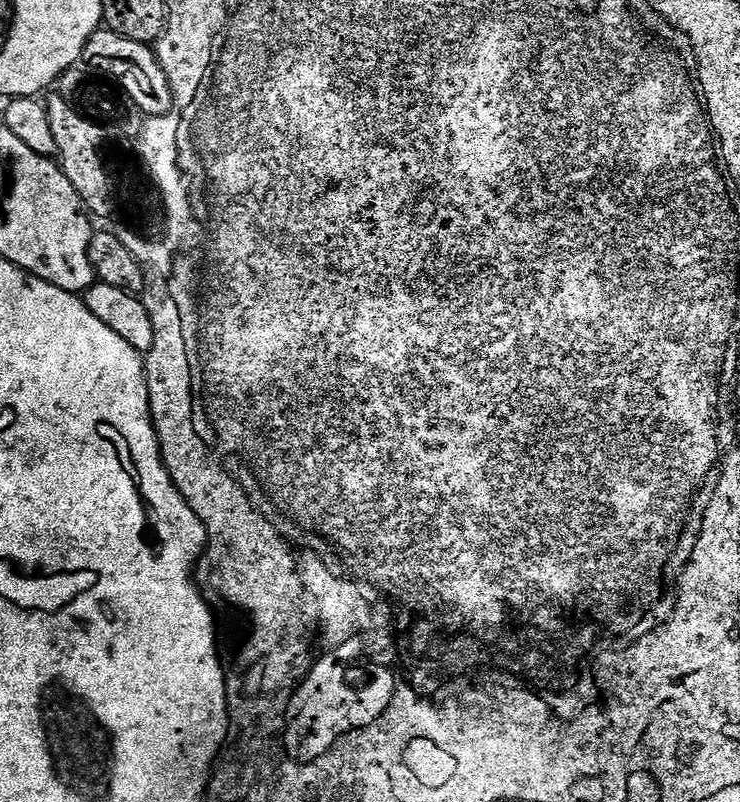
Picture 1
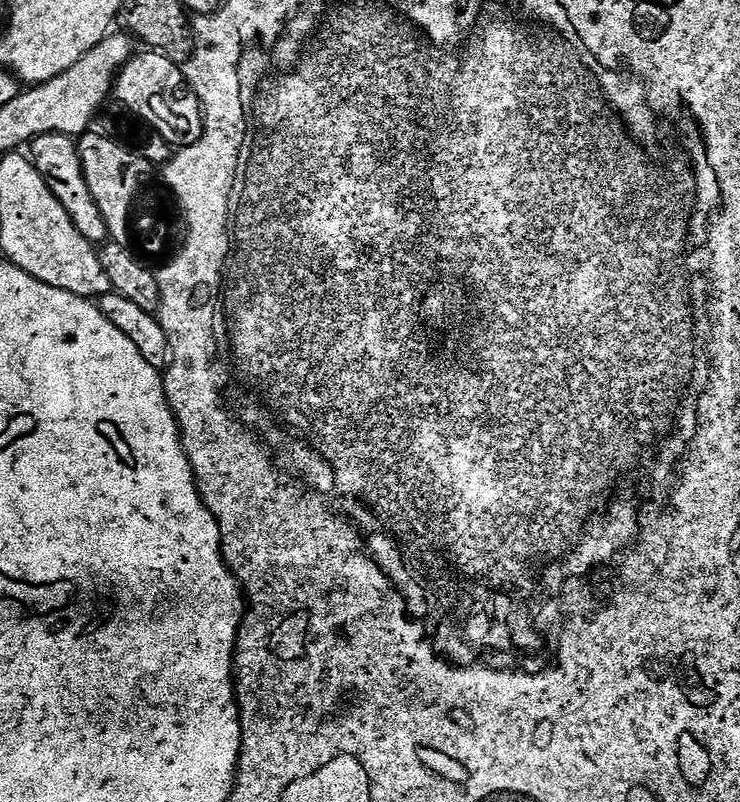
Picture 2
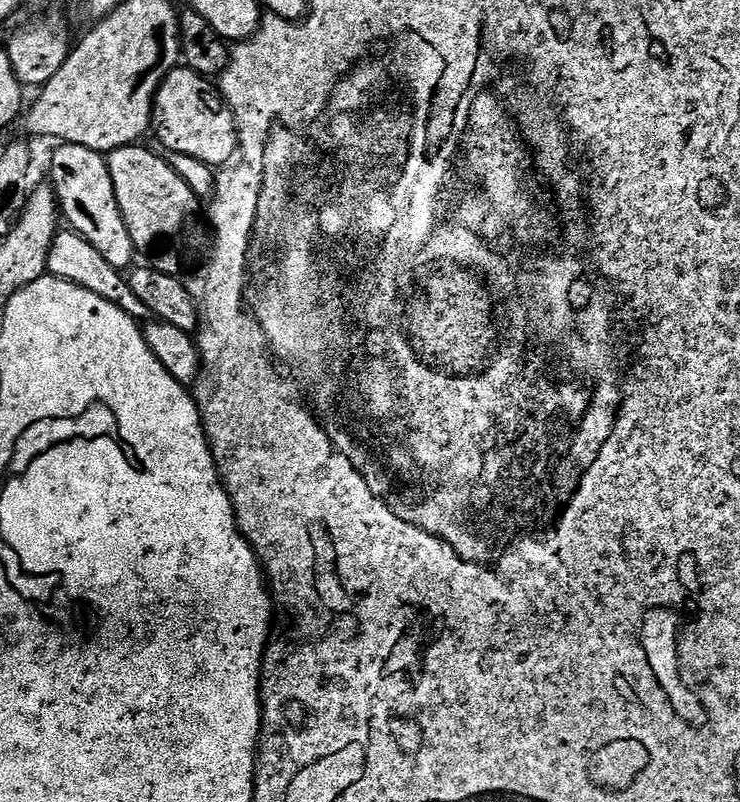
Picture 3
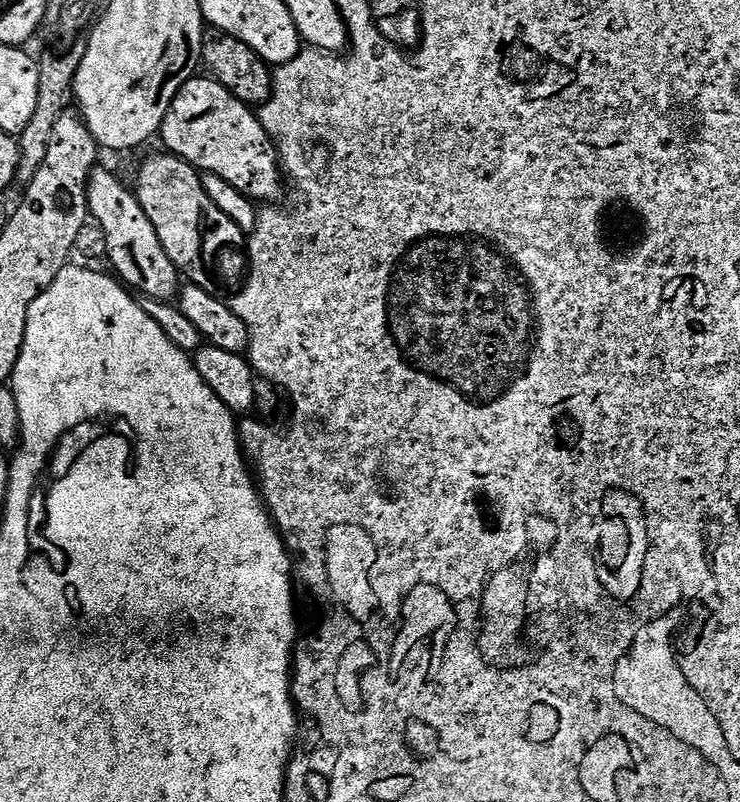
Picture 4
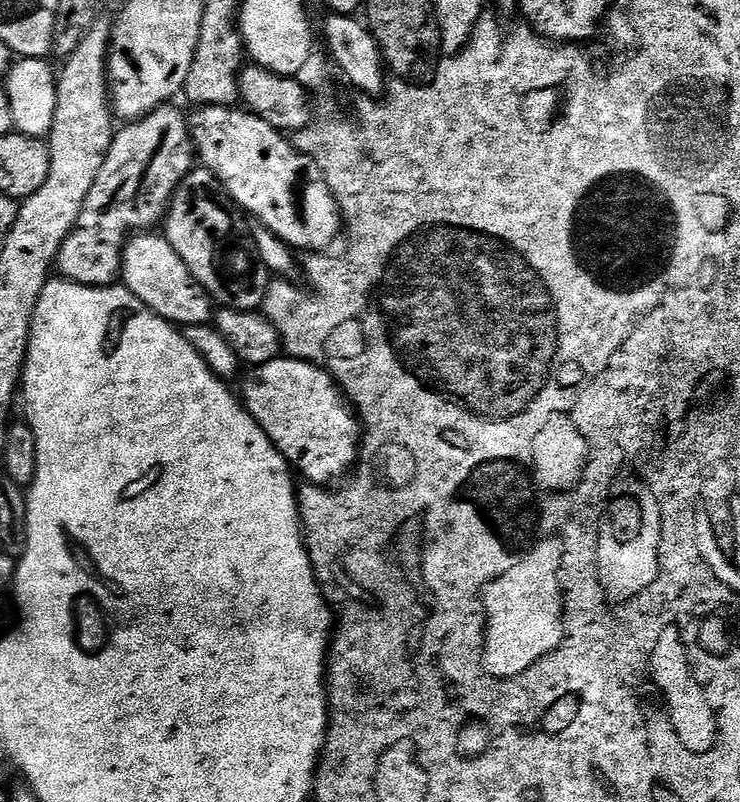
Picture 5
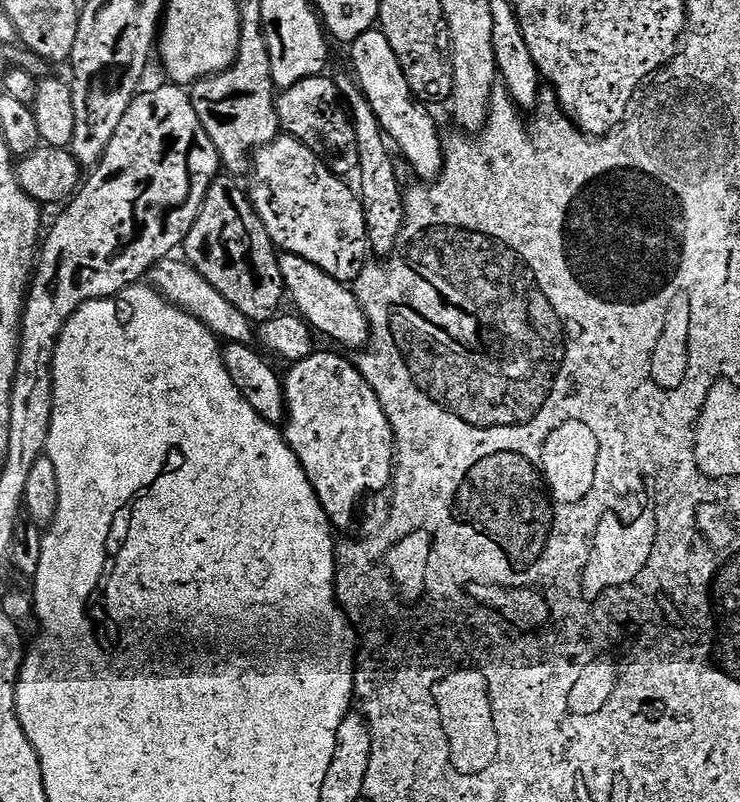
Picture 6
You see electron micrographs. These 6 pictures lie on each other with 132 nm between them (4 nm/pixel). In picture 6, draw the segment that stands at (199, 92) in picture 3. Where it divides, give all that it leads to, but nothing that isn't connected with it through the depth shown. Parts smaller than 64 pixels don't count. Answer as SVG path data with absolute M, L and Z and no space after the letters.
M281 134L254 152L250 199L277 249L314 262L336 280L355 282L370 256L359 195L306 145Z

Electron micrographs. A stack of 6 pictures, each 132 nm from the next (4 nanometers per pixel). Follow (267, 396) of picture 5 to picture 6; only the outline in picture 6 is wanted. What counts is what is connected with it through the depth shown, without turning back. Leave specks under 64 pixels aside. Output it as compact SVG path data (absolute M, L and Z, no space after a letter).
M313 351L311 356L305 360L297 360L291 365L292 368L283 377L284 381L284 399L286 401L286 419L282 424L284 439L288 441L289 446L294 450L294 454L298 458L298 462L302 462L302 466L306 470L306 478L310 478L310 486L314 486L314 494L318 494L318 502L322 506L322 510L328 515L328 520L333 529L348 528L352 524L352 519L356 516L356 507L363 502L367 496L372 496L375 492L380 492L389 487L392 482L392 470L396 459L396 436L392 432L390 422L386 418L386 414L382 410L382 402L378 402L378 394L374 394L374 390L366 382L366 378L360 373L359 367L355 363L352 364L344 356L339 356L336 352L320 352Z

